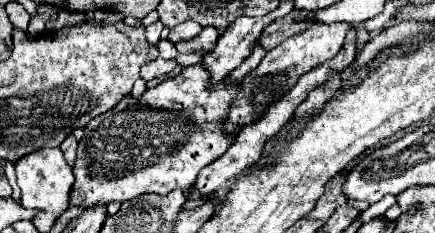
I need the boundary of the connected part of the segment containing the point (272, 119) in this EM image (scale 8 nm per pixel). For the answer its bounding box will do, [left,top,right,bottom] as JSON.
[195,30,357,196]

